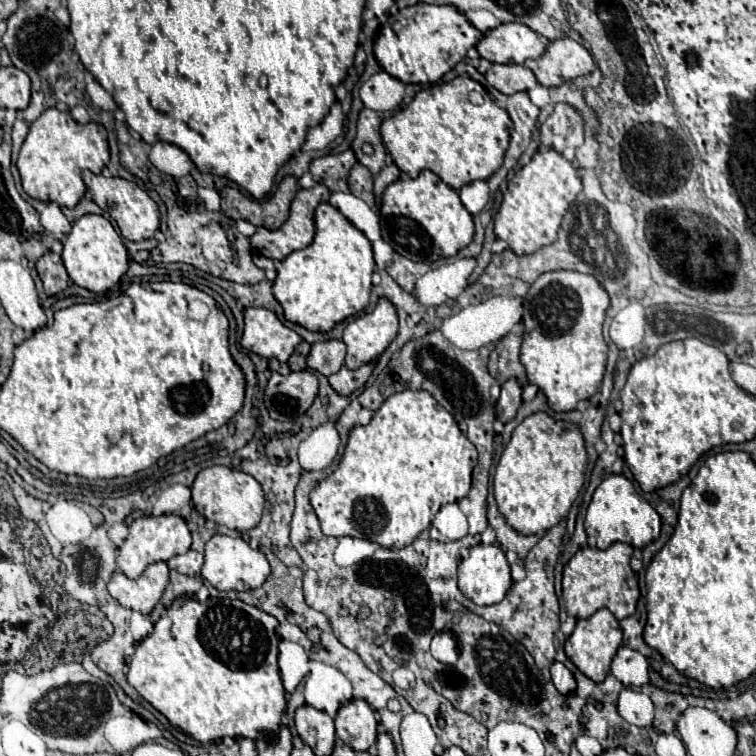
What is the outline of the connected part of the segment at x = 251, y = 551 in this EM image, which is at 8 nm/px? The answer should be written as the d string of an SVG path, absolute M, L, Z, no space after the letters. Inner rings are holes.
M216 534L206 544L206 560L202 566L202 578L218 590L252 590L266 582L272 568L268 558L248 544L242 536L224 536Z

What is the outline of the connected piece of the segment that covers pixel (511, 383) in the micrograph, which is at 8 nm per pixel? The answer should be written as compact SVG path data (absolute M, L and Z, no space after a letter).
M508 378L502 384L502 394L500 400L496 402L496 414L502 422L508 422L516 416L518 408L522 404L522 386L518 382L518 378Z

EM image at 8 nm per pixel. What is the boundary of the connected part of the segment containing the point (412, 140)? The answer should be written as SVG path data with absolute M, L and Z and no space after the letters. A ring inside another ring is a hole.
M456 76L452 82L432 84L420 90L406 110L386 118L380 126L382 142L394 164L416 178L420 170L432 170L448 186L460 190L474 180L492 176L504 160L512 120L498 108L489 92L472 78Z

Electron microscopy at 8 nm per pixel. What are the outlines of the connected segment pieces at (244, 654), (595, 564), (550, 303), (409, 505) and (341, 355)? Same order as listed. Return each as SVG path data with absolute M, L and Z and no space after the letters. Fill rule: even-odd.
M176 598L154 624L154 630L144 640L136 642L128 682L144 700L162 712L172 726L182 728L202 744L224 736L252 740L258 736L272 738L280 730L280 714L286 708L286 690L276 664L278 642L276 618L256 606L230 598L210 598L204 604Z
M614 542L606 550L584 546L580 548L562 572L562 598L566 602L566 612L574 618L588 618L600 608L608 608L618 620L628 618L636 610L640 598L638 580L630 568L634 548L624 542Z
M576 270L542 272L538 280L530 286L528 294L524 296L522 322L526 326L526 332L520 358L528 370L528 380L534 382L548 396L548 404L552 410L556 412L574 410L578 400L590 398L598 390L608 356L608 346L602 336L602 324L608 306L610 298L604 286L592 274L582 274Z
M402 390L392 394L368 426L354 426L338 468L310 494L310 502L328 536L366 538L384 548L404 548L430 528L440 506L458 502L470 490L472 470L478 452L466 434L460 432L454 416L426 390Z
M324 340L312 344L312 352L308 356L308 368L322 372L324 376L336 374L344 366L346 344L342 340Z

